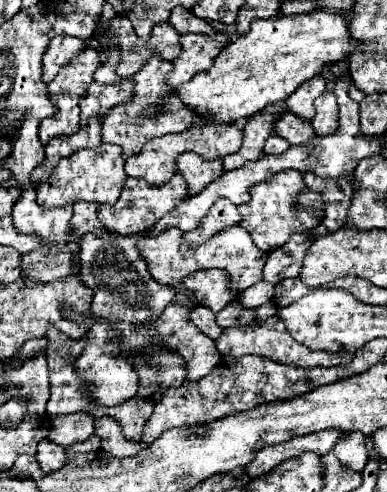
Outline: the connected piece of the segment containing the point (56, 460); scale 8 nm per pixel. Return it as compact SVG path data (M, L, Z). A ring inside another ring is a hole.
M44 439L44 441L38 443L36 461L38 461L38 465L40 465L40 469L42 469L44 475L54 473L56 469L62 469L64 463L68 461L68 457L66 457L66 447L56 445L56 443Z

